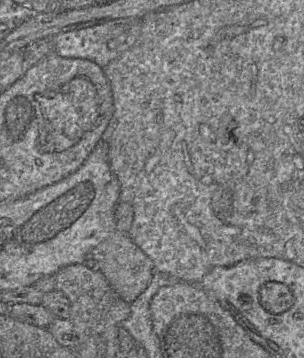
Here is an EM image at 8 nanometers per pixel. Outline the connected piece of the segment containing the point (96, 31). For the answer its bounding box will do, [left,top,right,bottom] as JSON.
[52,18,141,68]

